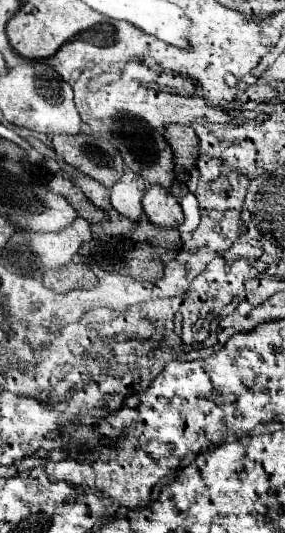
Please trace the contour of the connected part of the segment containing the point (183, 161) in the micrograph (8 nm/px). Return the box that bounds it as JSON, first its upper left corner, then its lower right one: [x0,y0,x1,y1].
[163,125,199,171]

